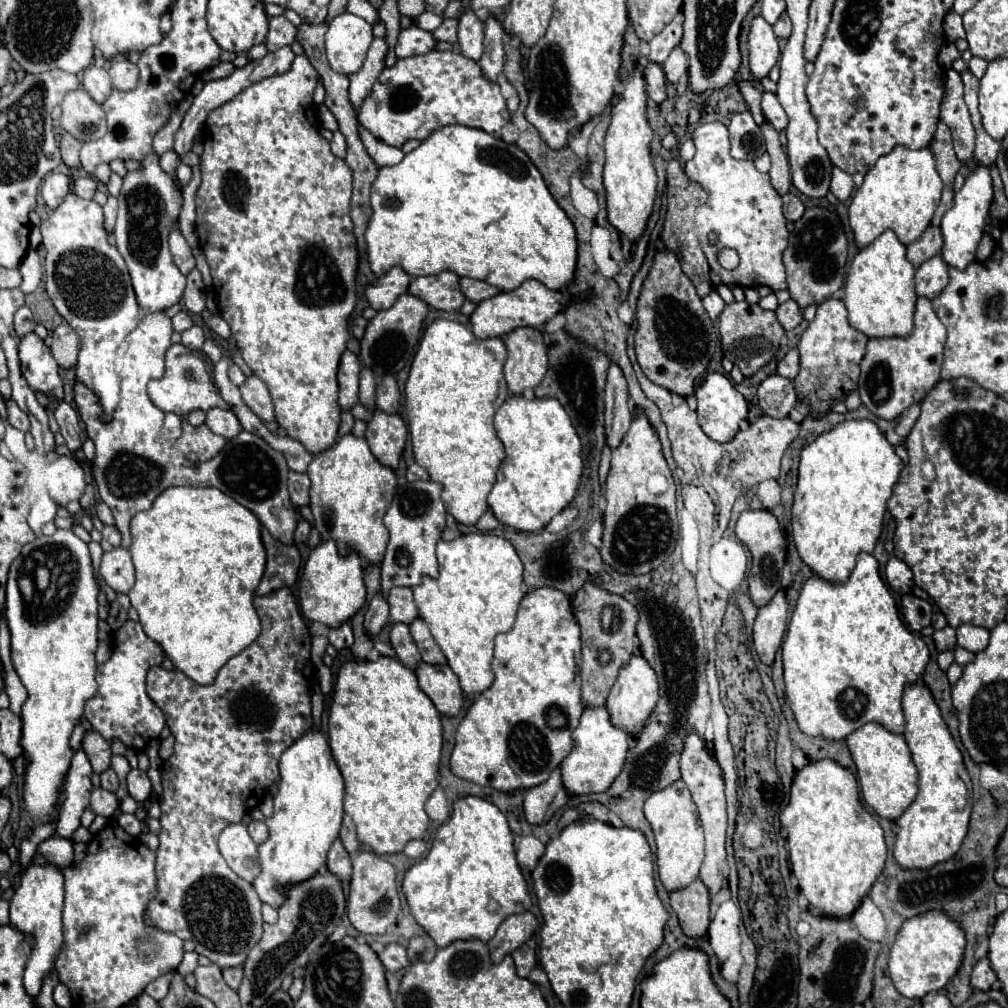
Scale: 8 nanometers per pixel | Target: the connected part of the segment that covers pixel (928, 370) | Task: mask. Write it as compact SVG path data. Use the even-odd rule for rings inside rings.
M919 297L915 311L915 327L909 337L889 337L879 341L869 339L859 375L861 403L879 419L893 421L901 417L915 401L921 401L925 393L931 391L933 385L939 381L945 339L947 331L935 315L931 301ZM875 395L881 399L875 399Z

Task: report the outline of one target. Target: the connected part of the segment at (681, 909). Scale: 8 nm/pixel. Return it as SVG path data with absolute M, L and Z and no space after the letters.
M695 879L681 891L671 893L671 907L677 913L679 925L687 937L699 939L709 927L709 893L705 885Z

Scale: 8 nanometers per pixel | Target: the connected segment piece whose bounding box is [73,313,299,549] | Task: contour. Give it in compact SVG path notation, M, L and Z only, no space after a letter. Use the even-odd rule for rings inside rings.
M151 313L145 315L141 323L127 335L125 361L121 369L121 401L107 423L103 423L103 407L99 403L99 397L79 381L73 387L81 421L87 427L87 435L97 443L97 455L91 461L91 473L97 481L95 485L99 497L107 503L115 517L115 527L123 537L121 547L129 549L131 545L131 517L143 509L149 509L153 501L171 485L215 487L253 511L275 539L279 539L281 543L293 543L293 529L297 525L299 513L289 501L289 469L283 453L275 451L259 435L241 431L235 439L229 439L225 443L223 451L219 451L217 457L203 463L191 463L189 459L183 459L183 455L175 455L171 441L159 437L165 413L157 409L149 399L147 383L151 379L163 377L165 351L171 345L171 333L171 319L163 313ZM139 451L149 453L141 455Z

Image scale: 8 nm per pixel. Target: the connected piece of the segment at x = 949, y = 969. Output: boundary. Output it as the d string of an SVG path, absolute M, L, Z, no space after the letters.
M929 911L907 919L897 933L897 939L889 953L889 973L895 989L909 999L921 999L931 991L945 987L961 965L965 949L965 933L957 921L951 921L945 913Z

